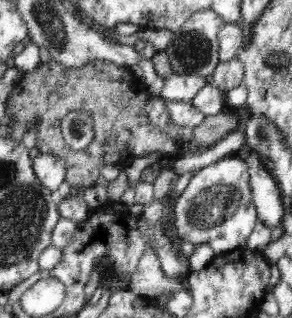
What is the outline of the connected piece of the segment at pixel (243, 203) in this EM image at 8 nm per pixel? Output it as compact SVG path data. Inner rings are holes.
M237 156L236 158L222 158L202 170L194 172L190 184L182 192L182 196L176 198L174 206L174 226L180 239L194 242L195 246L208 242L208 245L218 254L238 250L247 244L248 238L258 222L256 206L252 201L248 168L248 164Z

